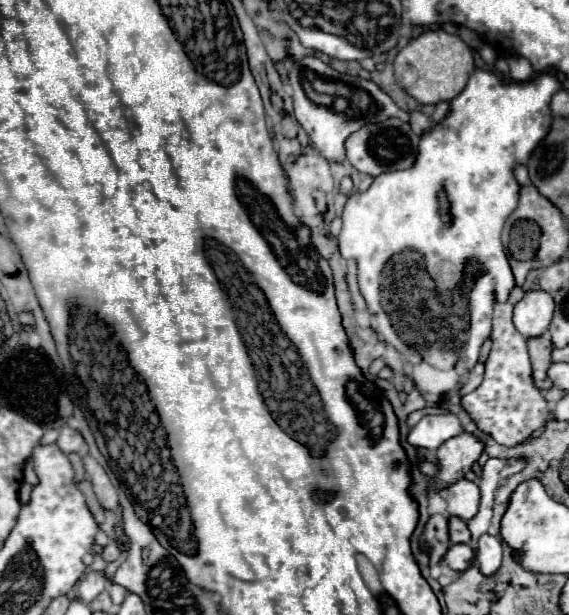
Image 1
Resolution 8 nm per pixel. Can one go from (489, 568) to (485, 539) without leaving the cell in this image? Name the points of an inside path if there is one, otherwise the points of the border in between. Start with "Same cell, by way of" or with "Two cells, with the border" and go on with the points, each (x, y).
Same cell, by way of (483, 548)

